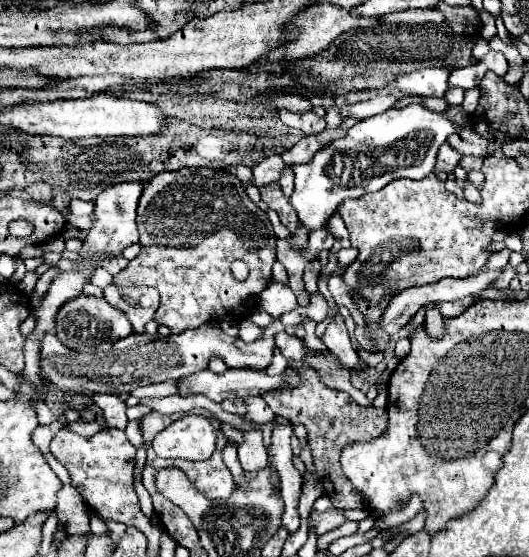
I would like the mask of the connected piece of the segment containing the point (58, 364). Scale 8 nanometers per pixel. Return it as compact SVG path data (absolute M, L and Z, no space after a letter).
M271 283L263 295L259 295L259 307L263 311L271 311L271 317L275 319L269 327L263 329L261 337L253 343L243 343L241 339L233 339L221 331L217 323L205 323L197 329L187 329L179 335L159 335L159 333L131 333L125 339L119 339L109 353L75 353L67 349L55 335L47 335L43 339L41 349L41 369L43 377L51 381L53 387L65 393L109 393L109 395L121 395L125 391L133 391L141 385L161 383L167 379L179 379L193 375L197 371L207 369L209 359L221 357L229 369L257 369L265 371L271 365L271 357L275 351L275 335L285 329L285 325L279 321L279 317L287 311L297 309L297 299L293 291L287 285Z

